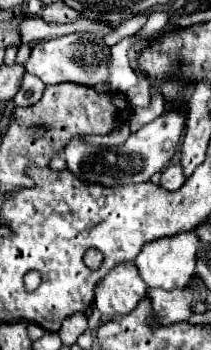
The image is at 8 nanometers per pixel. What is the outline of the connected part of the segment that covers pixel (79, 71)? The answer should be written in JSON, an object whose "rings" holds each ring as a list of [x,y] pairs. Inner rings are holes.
{"rings":[[[72,33],[48,41],[38,41],[32,47],[30,59],[26,61],[26,71],[36,75],[38,79],[44,81],[44,85],[56,85],[56,83],[78,83],[78,85],[98,85],[108,81],[110,71],[108,71],[108,59],[110,51],[102,49],[100,43],[94,43],[88,39],[88,33]]]}

